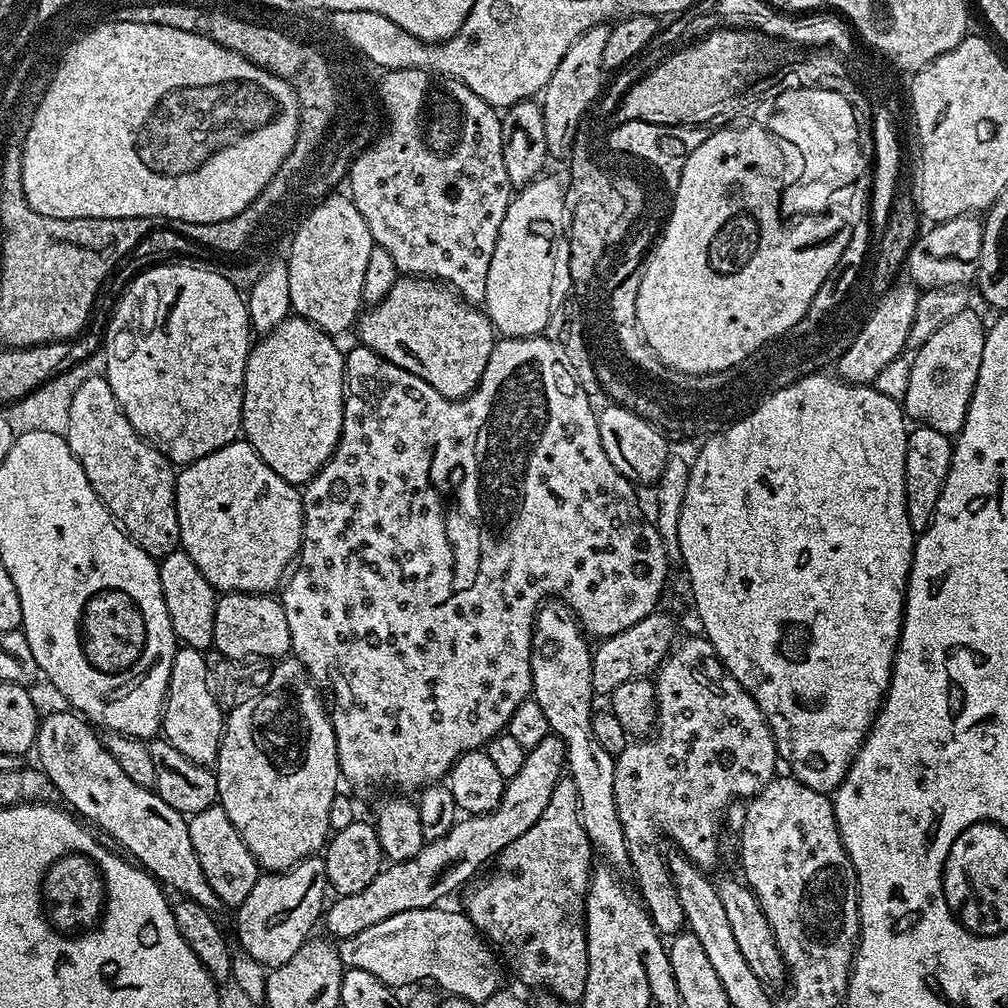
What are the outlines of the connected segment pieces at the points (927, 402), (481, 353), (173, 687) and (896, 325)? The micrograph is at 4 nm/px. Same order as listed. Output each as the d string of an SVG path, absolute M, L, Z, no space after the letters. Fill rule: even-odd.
M973 310L950 318L942 330L930 334L921 348L915 349L911 357L910 386L906 390L902 407L925 428L933 428L950 438L962 430L970 406L972 391L982 366L982 350L986 335L986 324Z
M401 275L382 299L367 311L359 317L354 328L363 347L385 356L394 362L394 366L402 366L402 370L421 376L427 384L434 386L434 390L438 390L438 394L451 400L462 400L476 389L486 370L486 362L490 362L498 336L487 315L475 303L465 300L456 289L441 284L439 280Z
M177 647L174 654L174 662L170 666L170 682L168 683L168 693L164 699L164 719L162 721L163 739L174 746L181 754L186 754L190 762L198 766L212 768L215 765L220 753L220 743L224 737L224 722L226 719L225 709L214 698L214 694L208 685L209 661L204 661L205 653L198 648Z
M911 283L893 286L887 293L875 301L874 307L864 319L860 332L835 362L834 368L840 372L839 379L847 380L852 386L868 386L878 373L884 369L889 362L894 362L908 348L908 335L910 326L914 322L914 310L918 299L918 292Z

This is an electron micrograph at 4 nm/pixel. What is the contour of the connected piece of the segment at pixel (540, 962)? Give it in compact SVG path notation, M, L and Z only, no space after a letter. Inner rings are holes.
M561 778L554 786L554 794L550 794L546 810L542 810L542 818L538 818L522 838L514 838L514 842L500 852L494 861L496 869L481 884L471 885L472 893L466 907L470 922L487 937L491 947L502 957L508 972L512 971L522 983L532 988L544 988L540 990L555 996L565 1005L579 1005L583 1001L588 977L588 935L584 933L582 917L590 873L594 868L592 856L592 843L580 821L578 790L572 779Z

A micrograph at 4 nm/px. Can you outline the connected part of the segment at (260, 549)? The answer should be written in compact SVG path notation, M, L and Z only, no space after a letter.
M237 438L232 444L214 450L214 454L206 454L206 458L198 458L193 464L185 464L179 469L176 477L176 513L180 531L180 548L186 554L190 554L190 558L194 558L194 566L198 566L198 570L202 570L202 574L206 574L206 582L210 582L217 593L275 593L281 587L290 565L300 555L300 543L304 537L304 498L301 489L297 485L286 482L286 478L278 478L278 474L274 474L274 470L270 470L270 466L266 466L266 462L262 462L262 458L256 453L254 446L250 446L243 438Z

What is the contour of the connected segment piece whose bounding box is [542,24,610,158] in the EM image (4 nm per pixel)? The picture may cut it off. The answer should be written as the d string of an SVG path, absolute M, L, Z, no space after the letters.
M599 24L582 38L578 38L566 50L566 58L558 62L558 70L550 78L550 82L542 93L542 107L544 110L544 121L546 122L546 146L549 157L567 157L572 150L572 140L576 136L576 129L581 126L581 120L585 118L596 95L600 92L600 83L604 80L606 69L602 62L602 54L606 50L606 38L610 31L608 24Z

